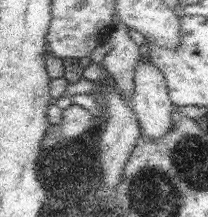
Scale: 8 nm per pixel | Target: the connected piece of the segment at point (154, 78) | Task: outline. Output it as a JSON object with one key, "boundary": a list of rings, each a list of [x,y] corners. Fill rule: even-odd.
{"boundary":[[[140,56],[134,71],[132,107],[141,132],[152,140],[169,133],[173,122],[169,91],[163,72],[149,59]]]}

